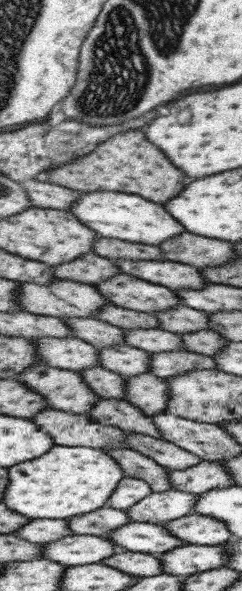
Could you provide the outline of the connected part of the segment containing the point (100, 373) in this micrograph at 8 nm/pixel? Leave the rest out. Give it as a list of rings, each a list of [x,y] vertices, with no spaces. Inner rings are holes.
[[[100,366],[85,368],[84,370],[79,370],[78,373],[81,374],[88,388],[99,397],[125,400],[127,390],[123,376],[103,369]]]

